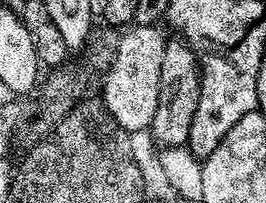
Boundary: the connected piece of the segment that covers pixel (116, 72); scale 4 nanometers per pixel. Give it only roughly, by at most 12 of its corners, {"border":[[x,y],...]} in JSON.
{"border":[[122,35],[103,105],[130,134],[152,125],[166,37]]}

